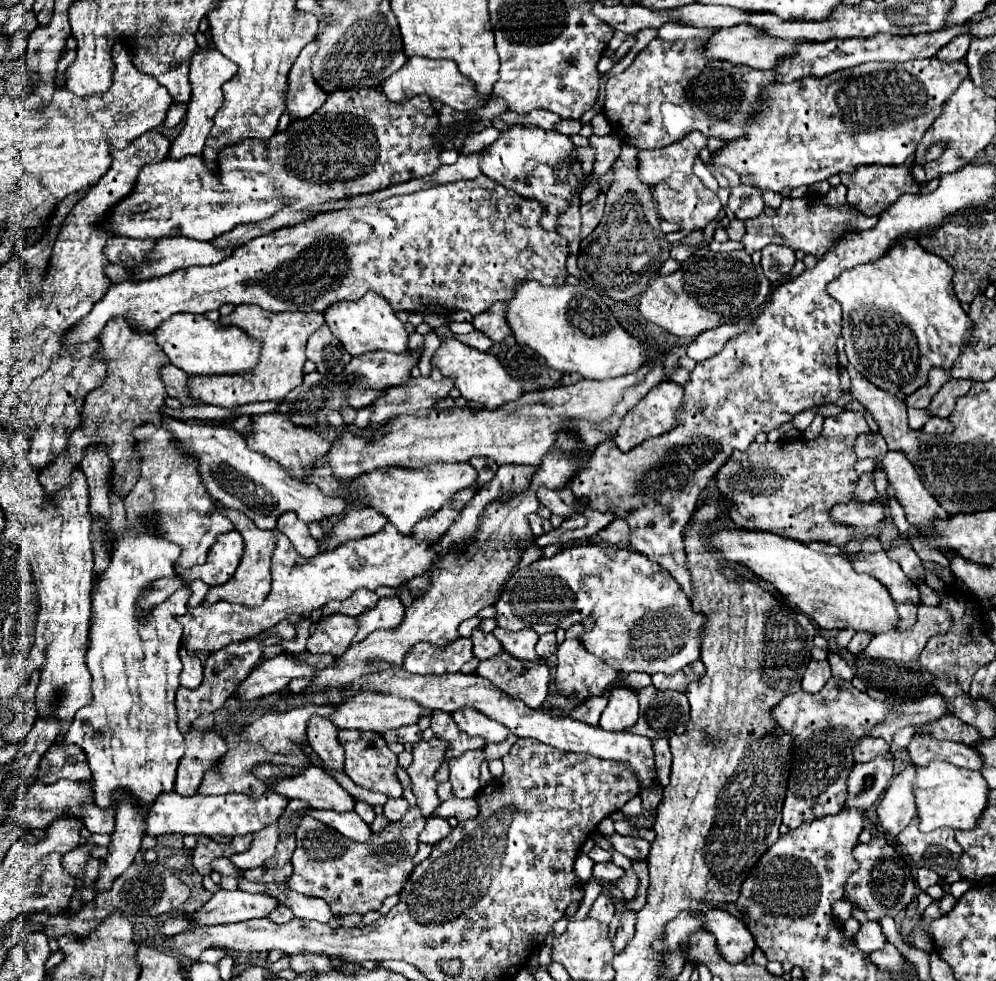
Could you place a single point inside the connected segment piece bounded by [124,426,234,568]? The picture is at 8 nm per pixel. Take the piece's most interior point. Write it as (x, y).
(169, 481)

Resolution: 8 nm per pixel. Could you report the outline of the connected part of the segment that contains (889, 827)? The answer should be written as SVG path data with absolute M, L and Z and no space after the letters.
M908 764L892 778L892 784L878 806L878 818L882 828L894 836L898 836L904 830L904 826L908 826L910 820L918 814L914 780L916 780L916 766Z

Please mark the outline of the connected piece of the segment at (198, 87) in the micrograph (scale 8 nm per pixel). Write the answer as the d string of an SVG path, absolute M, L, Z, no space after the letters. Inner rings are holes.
M216 48L210 50L198 50L196 56L192 56L190 64L190 84L192 84L192 96L188 102L188 112L184 120L184 128L180 136L172 142L170 158L184 158L187 155L202 155L206 138L210 136L210 130L214 126L214 116L222 102L222 90L220 80L230 80L236 74L236 64L232 64L228 58L224 58Z

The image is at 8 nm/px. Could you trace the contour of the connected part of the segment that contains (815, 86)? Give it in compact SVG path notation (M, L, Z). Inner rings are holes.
M936 56L916 62L866 62L824 78L804 78L792 84L772 84L768 88L768 112L748 120L746 134L726 142L714 156L714 174L718 166L736 170L742 182L750 182L760 190L780 192L782 188L810 186L828 180L834 174L850 174L862 164L900 166L914 156L924 132L934 124L942 112L942 104L958 90L960 82L968 78L966 64L942 62Z

